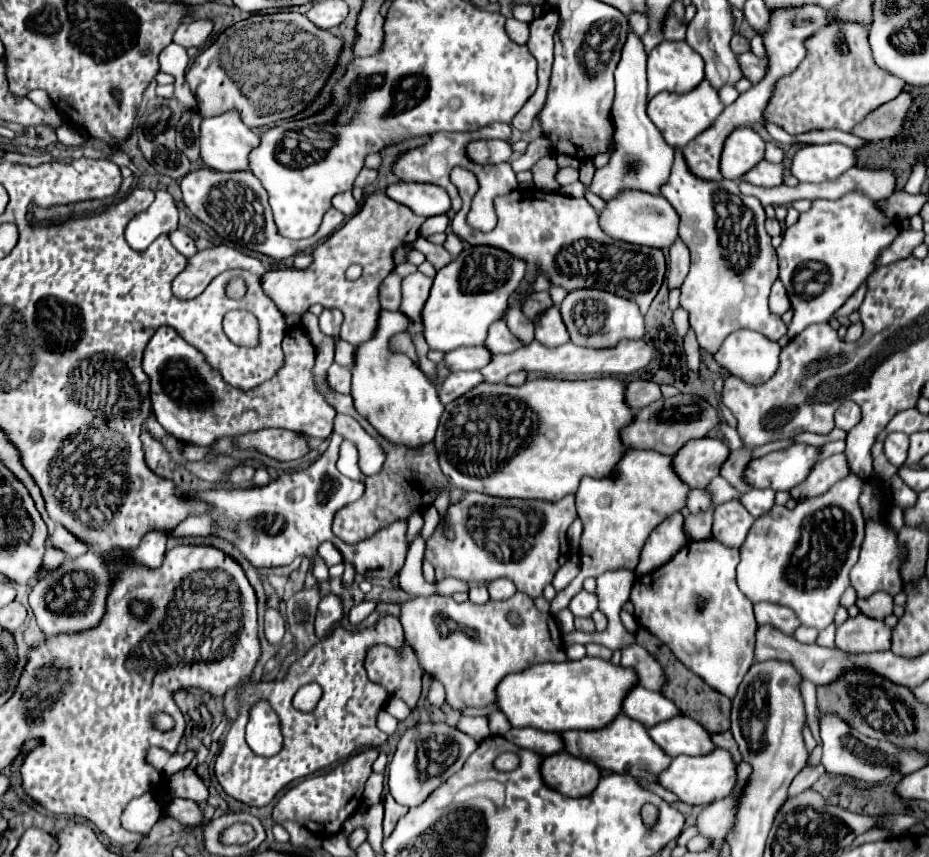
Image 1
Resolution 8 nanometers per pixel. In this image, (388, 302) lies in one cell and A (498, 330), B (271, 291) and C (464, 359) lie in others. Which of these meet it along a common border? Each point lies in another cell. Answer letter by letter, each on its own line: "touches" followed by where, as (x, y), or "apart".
A: apart
B: touches (379, 288)
C: apart

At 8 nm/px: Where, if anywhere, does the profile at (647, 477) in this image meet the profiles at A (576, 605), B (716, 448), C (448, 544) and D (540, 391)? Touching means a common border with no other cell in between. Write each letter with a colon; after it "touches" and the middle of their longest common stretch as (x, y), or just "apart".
A: touches (573, 596)
B: touches (680, 475)
C: touches (575, 506)
D: touches (602, 477)

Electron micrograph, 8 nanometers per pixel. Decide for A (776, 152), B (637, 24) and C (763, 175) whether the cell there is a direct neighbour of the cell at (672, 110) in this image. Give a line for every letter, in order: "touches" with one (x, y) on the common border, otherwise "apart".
A: apart
B: apart
C: apart

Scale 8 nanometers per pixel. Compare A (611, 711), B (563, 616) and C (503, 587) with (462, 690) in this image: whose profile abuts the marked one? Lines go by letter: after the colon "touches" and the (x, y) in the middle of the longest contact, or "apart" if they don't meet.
A: touches (522, 671)
B: touches (558, 624)
C: touches (502, 599)

